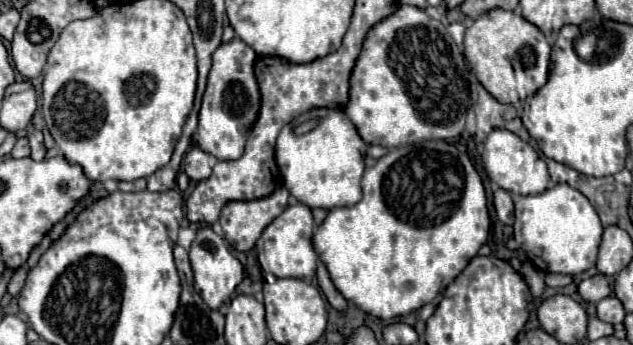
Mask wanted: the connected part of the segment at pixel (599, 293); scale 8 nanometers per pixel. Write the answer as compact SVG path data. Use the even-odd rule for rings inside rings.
M601 273L583 279L583 281L579 283L577 291L579 291L579 295L581 295L585 301L589 301L589 303L597 303L597 301L601 301L601 299L605 299L605 297L611 295L609 281L607 281L607 277L601 275Z

